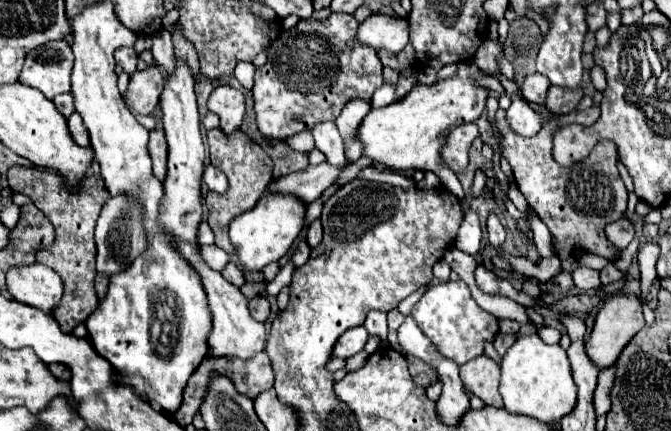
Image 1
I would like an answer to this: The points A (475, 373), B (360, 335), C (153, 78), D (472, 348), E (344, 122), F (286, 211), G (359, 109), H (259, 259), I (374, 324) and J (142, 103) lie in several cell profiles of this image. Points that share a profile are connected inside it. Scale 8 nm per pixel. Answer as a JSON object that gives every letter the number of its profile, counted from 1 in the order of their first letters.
{"A":1,"B":2,"C":3,"D":4,"E":5,"F":6,"G":5,"H":6,"I":7,"J":3}

